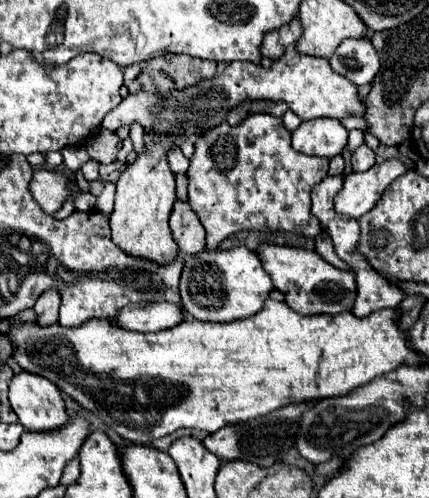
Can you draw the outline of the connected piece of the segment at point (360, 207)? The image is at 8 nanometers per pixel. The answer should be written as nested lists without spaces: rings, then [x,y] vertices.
[[[388,158],[382,164],[374,164],[366,172],[346,176],[342,190],[334,198],[336,212],[360,220],[380,200],[382,192],[408,170],[412,168],[406,162]]]

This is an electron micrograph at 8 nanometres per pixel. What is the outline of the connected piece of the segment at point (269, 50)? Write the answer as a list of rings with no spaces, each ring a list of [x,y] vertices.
[[[264,38],[264,44],[260,46],[260,52],[262,52],[262,56],[268,56],[268,58],[276,60],[278,56],[284,54],[284,46],[280,46],[276,38]]]

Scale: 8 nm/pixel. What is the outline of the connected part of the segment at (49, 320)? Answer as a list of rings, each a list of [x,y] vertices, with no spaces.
[[[54,290],[44,292],[44,296],[40,296],[38,302],[34,304],[34,312],[36,312],[34,324],[42,324],[44,328],[48,324],[56,324],[58,322],[58,306],[60,306],[58,292],[54,292]]]

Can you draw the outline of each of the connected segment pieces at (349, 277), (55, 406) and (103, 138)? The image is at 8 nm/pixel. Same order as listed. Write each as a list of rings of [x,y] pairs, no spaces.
[[[260,244],[258,256],[262,260],[264,270],[270,274],[272,282],[278,290],[286,294],[286,302],[300,314],[340,314],[344,310],[352,310],[356,300],[356,278],[352,272],[338,270],[328,264],[318,252],[292,248],[292,246],[276,246],[276,244]]]
[[[30,372],[14,374],[10,384],[8,384],[8,400],[10,400],[12,410],[18,416],[20,424],[30,432],[54,430],[54,428],[60,428],[68,420],[66,406],[64,406],[64,400],[60,396],[60,390],[50,380],[44,380],[44,376],[36,376],[36,374],[30,374]]]
[[[98,128],[96,134],[92,134],[92,140],[88,140],[86,144],[86,152],[90,154],[90,158],[100,164],[114,162],[120,148],[122,148],[122,140],[118,138],[118,134],[108,132],[106,128]]]

